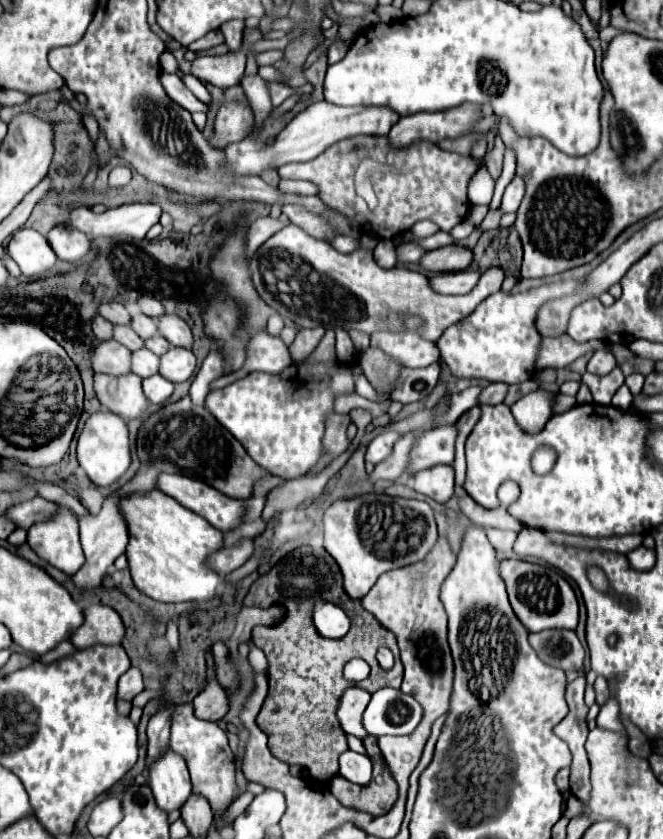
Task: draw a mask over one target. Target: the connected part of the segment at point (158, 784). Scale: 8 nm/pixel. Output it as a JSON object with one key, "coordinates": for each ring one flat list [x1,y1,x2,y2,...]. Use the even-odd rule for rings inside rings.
{"coordinates":[[172,748,164,750,164,754,156,756,150,766,150,788,154,792,156,804,166,810,172,812,174,808,180,808,186,798,192,792,192,784,190,784,190,776,188,776,188,768,186,768,186,760,172,752]]}

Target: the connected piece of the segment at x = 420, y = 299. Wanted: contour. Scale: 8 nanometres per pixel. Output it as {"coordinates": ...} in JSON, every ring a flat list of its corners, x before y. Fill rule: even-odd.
{"coordinates":[[288,224,272,238,268,238,254,254,250,262,254,288,268,306,302,328,356,328,372,334,380,328,398,330,402,322,394,314,412,312,416,316,424,316,424,336,436,342,450,324,472,314,474,308,490,294,494,294,504,282,504,272,500,268,490,268,482,274,472,292,464,296,440,294,432,290,428,276,420,272,406,268,380,268,372,258,377,243,378,239,372,234,362,234,360,248,350,254,342,254,334,250,326,240,318,240,306,234,296,224]]}

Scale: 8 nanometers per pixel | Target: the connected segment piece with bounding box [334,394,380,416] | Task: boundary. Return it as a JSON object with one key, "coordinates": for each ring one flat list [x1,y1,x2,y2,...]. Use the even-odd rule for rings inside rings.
{"coordinates":[[352,394,352,396,340,396,340,398,336,400,336,404,334,404,334,410,336,410,338,414,348,414,348,412,354,410,354,408,370,410,374,416,380,414,380,408,378,408,376,404,372,404,370,400,358,396,358,394]]}

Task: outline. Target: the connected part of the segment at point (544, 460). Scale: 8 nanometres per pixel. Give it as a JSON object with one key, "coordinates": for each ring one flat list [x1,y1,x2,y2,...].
{"coordinates":[[538,448,538,452,534,452,532,468,538,474,546,474,552,466,554,466,554,452,552,452,552,448]]}

